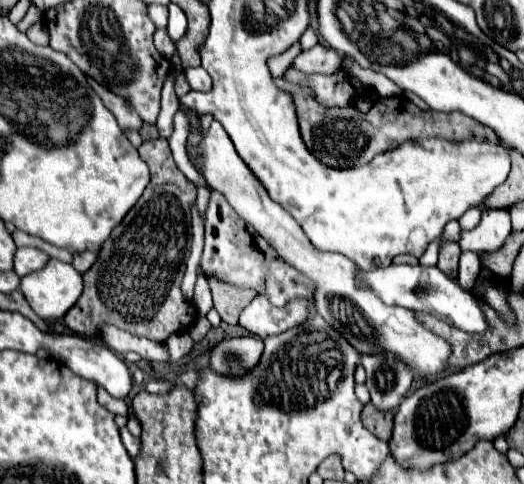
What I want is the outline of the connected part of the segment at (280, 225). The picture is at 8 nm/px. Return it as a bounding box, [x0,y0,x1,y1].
[188,121,450,375]

